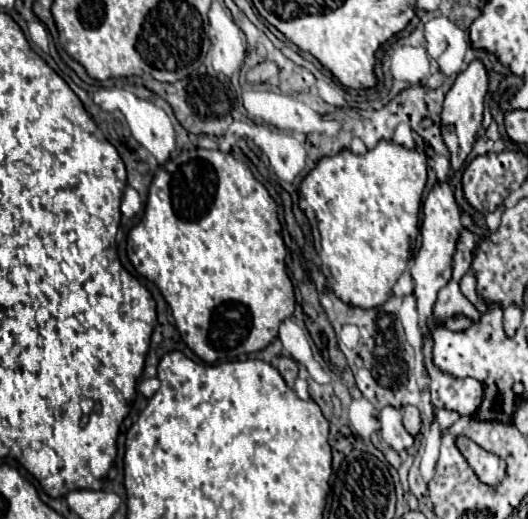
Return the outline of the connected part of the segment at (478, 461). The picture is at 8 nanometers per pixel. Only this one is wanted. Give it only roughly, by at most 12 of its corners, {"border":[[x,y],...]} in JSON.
{"border":[[459,435],[461,455],[483,483],[497,485],[505,477],[501,457]]}

